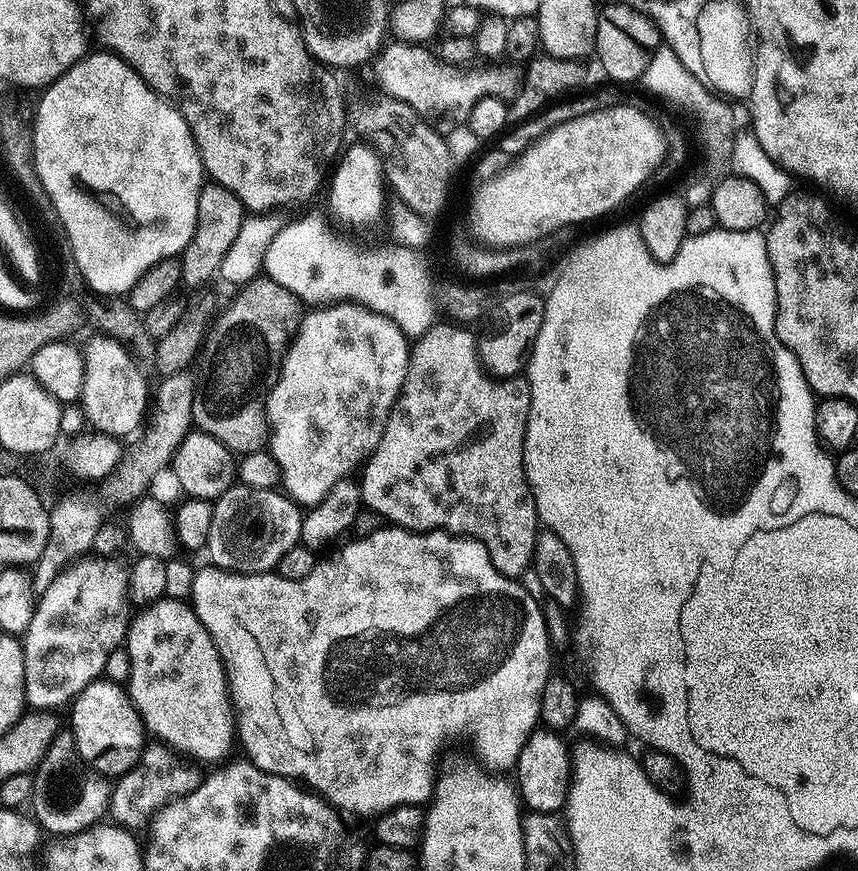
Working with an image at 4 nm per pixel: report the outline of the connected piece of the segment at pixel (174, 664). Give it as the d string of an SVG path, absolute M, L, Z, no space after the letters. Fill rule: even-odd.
M161 598L153 601L147 606L139 609L140 613L131 617L128 634L126 637L126 651L128 657L132 659L132 673L126 685L126 691L130 699L134 702L138 710L145 729L149 733L152 732L157 741L167 744L170 748L185 754L187 757L193 758L195 761L200 760L216 760L212 762L220 762L229 755L232 744L234 748L234 733L236 731L236 722L232 711L232 699L228 697L228 677L224 674L224 660L218 654L218 650L214 646L214 642L210 638L210 634L206 630L206 626L202 626L202 622L196 617L196 609L191 603L182 600L170 600Z

